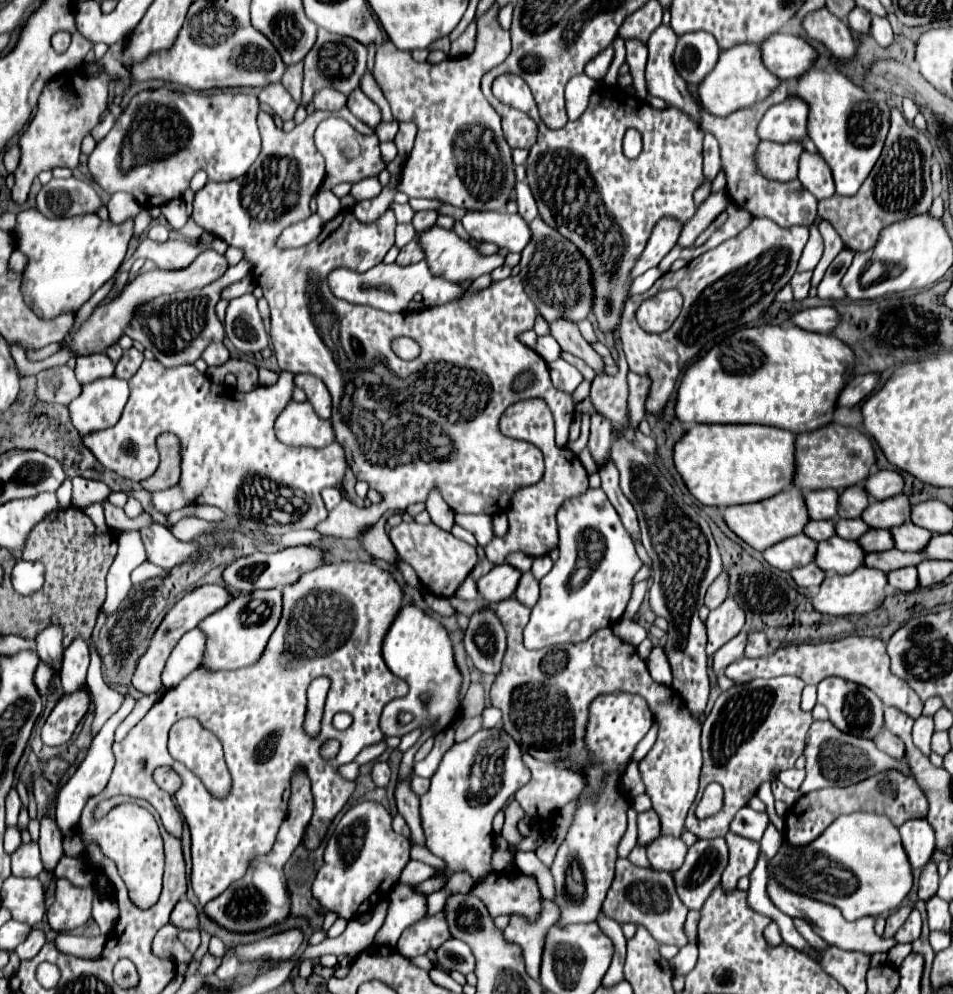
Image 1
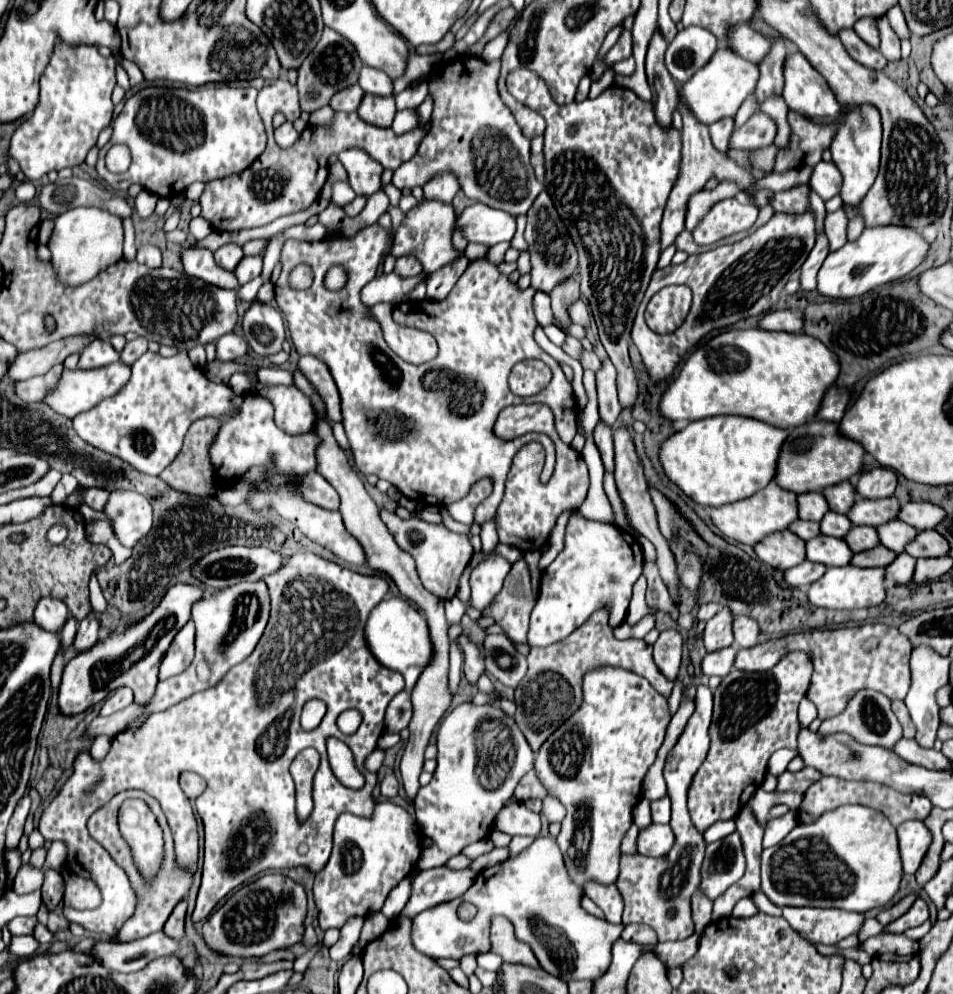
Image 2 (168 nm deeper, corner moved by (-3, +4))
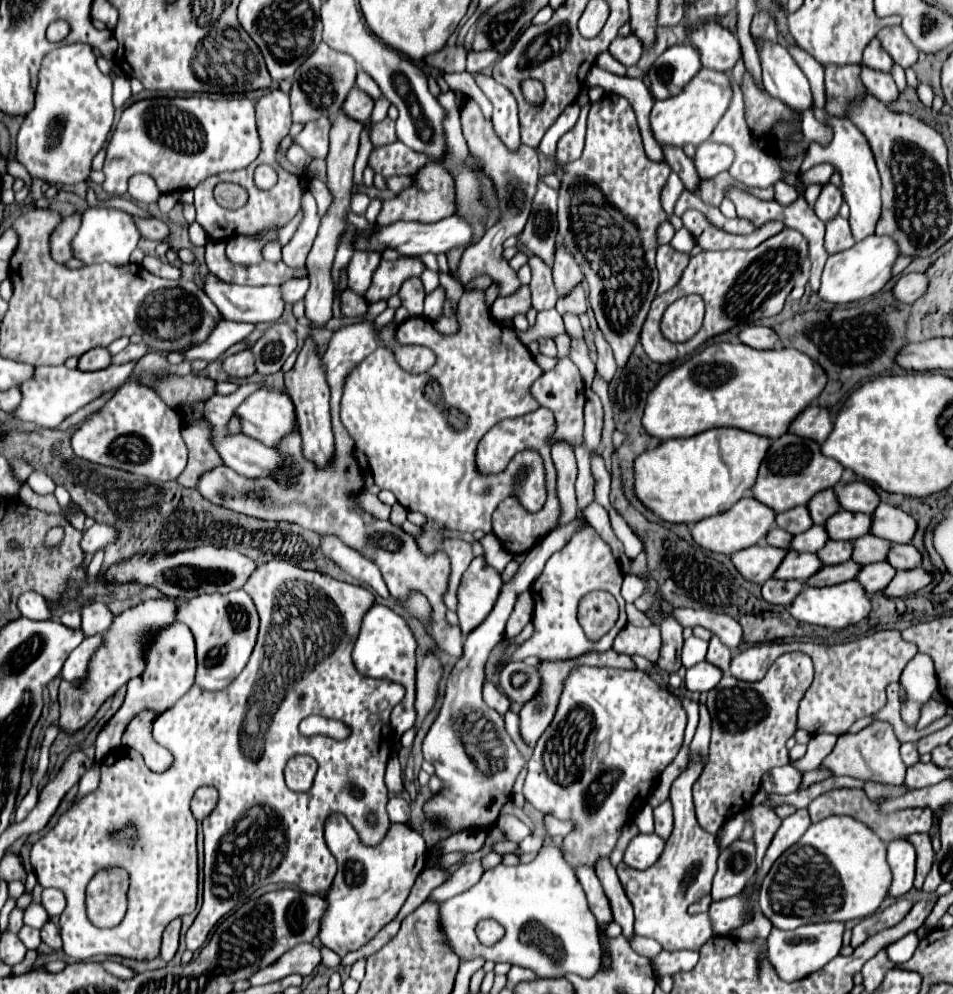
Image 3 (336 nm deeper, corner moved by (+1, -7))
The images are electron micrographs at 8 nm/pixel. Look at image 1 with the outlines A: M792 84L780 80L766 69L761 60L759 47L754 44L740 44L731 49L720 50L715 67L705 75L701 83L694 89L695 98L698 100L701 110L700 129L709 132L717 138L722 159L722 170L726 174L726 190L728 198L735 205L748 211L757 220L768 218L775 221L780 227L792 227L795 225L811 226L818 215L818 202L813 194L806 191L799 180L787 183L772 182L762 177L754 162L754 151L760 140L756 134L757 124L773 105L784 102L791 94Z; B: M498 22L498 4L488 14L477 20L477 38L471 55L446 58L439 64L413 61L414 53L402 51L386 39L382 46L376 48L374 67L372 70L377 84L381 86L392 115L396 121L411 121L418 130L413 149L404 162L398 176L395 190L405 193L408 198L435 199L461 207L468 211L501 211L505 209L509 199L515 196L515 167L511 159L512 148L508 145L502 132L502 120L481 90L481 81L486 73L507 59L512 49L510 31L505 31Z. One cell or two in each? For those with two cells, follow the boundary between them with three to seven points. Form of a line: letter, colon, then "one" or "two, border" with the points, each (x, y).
A: two, border (780, 80), (764, 99), (734, 110), (726, 116), (717, 116), (702, 107), (700, 108)
B: one

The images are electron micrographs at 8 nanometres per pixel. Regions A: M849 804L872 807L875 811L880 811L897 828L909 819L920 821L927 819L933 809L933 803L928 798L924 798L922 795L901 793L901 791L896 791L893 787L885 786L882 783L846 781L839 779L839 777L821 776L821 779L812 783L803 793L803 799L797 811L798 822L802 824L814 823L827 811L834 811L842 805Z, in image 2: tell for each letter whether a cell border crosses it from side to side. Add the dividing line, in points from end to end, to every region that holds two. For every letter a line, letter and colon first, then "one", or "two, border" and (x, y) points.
A: one

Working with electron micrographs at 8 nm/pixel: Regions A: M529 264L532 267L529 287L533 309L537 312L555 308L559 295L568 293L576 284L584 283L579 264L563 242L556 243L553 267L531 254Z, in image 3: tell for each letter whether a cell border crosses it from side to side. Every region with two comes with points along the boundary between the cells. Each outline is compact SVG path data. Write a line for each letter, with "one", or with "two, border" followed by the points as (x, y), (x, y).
A: two, border (553, 267), (552, 278), (558, 295)

